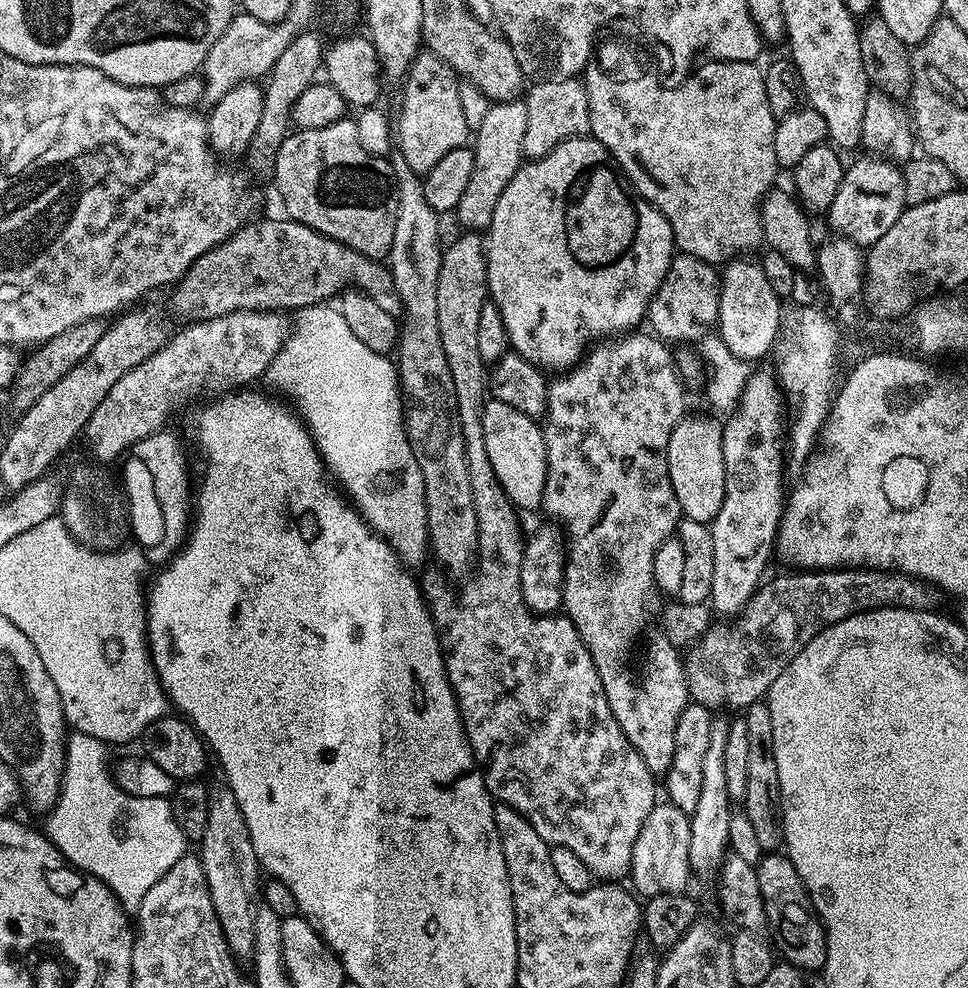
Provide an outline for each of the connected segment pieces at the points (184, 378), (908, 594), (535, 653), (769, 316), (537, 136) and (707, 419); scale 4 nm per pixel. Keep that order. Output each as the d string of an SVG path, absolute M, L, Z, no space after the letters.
M238 310L222 314L218 318L191 321L182 330L177 329L158 351L118 378L95 408L84 431L85 437L90 437L93 454L98 459L108 462L116 459L127 449L133 449L142 438L159 431L165 425L163 423L174 404L200 390L214 389L214 392L224 392L231 386L251 385L248 383L259 376L261 379L267 373L270 362L274 362L274 354L282 350L284 340L288 337L290 320L284 316L287 315L280 310Z
M847 566L837 568L835 570L796 570L793 576L776 576L773 580L765 579L763 583L756 589L752 599L748 601L742 612L731 621L732 628L727 628L719 622L713 623L708 631L700 637L698 646L691 649L692 652L686 656L686 675L688 677L688 694L689 697L697 704L706 705L709 710L717 710L716 708L724 708L729 704L732 708L743 710L751 704L759 704L765 699L770 690L770 686L774 686L774 678L778 678L778 674L782 674L782 670L786 670L786 666L790 666L790 662L797 654L806 647L817 634L828 628L831 624L842 622L842 618L853 616L855 612L869 612L875 608L905 608L906 610L918 610L919 612L935 612L941 606L940 599L942 593L940 589L935 588L933 584L927 584L925 580L920 580L916 576L908 576L904 572L894 572L891 570L873 570L870 568L849 568Z
M461 231L461 236L452 245L443 249L440 258L440 269L438 270L438 334L442 334L442 350L446 350L446 362L450 366L452 375L452 394L458 401L458 419L464 429L464 446L468 449L468 469L472 479L472 493L474 494L474 510L478 522L478 563L475 565L476 577L464 584L460 593L451 592L442 581L436 580L432 572L422 576L422 591L428 606L428 613L432 615L436 623L436 632L440 636L440 649L444 651L444 669L448 675L450 686L456 695L460 717L464 723L464 733L468 739L468 745L476 754L476 763L484 774L484 781L488 787L488 793L499 803L510 806L542 834L542 838L551 847L566 847L574 851L582 862L589 868L593 877L604 882L620 882L631 873L632 855L634 854L634 842L638 842L638 834L642 834L642 824L646 818L650 818L650 810L658 802L656 796L657 777L652 775L651 770L642 762L642 754L626 738L622 726L618 726L618 718L610 710L610 702L606 698L606 690L602 686L602 678L598 678L598 670L594 666L594 658L590 658L590 650L582 642L574 622L567 614L537 614L530 612L524 604L522 590L520 589L520 567L524 557L524 546L526 543L525 533L520 533L520 520L518 509L509 502L507 494L502 490L498 478L494 474L494 466L490 466L490 458L486 454L486 442L482 430L482 414L484 405L490 396L490 372L486 367L482 354L478 354L478 321L482 314L482 306L489 303L490 293L488 291L488 254L486 244L480 240L475 231Z
M737 258L723 265L720 277L720 318L718 334L732 354L755 362L771 353L782 331L780 324L782 297L774 294L762 266L752 258Z
M571 76L561 80L535 81L527 89L523 101L526 106L526 135L522 137L525 157L545 156L554 150L554 146L567 140L587 137L592 131L590 98L586 94L583 79Z
M685 415L670 434L667 443L667 469L678 498L681 515L688 520L710 524L724 502L725 466L723 423L710 416Z

